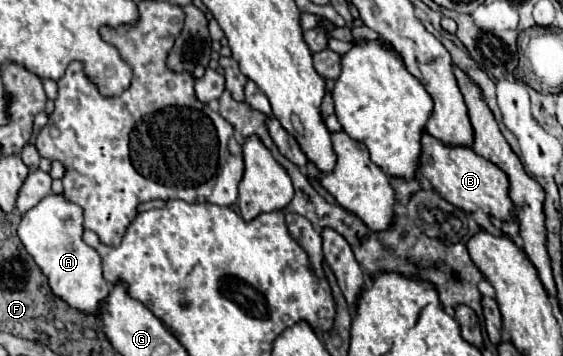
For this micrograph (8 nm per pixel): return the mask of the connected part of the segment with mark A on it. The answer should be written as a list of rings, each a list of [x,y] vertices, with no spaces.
[[[47,194],[37,206],[27,210],[17,228],[21,242],[33,260],[41,266],[49,278],[51,290],[63,298],[69,306],[97,314],[101,300],[109,294],[111,284],[101,274],[101,258],[97,252],[83,242],[83,210],[71,202],[65,194]]]

